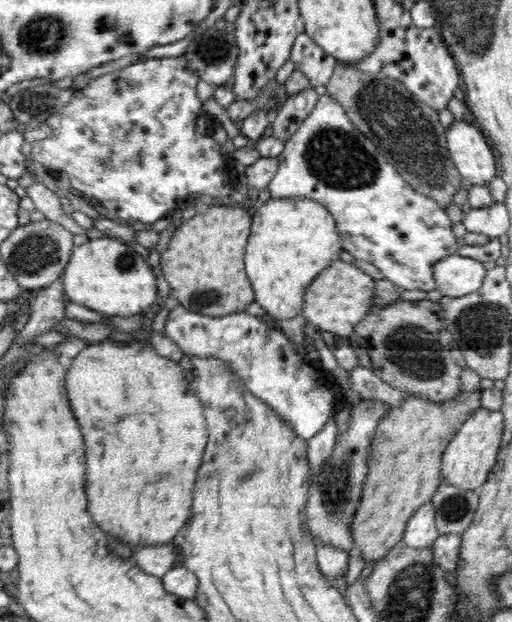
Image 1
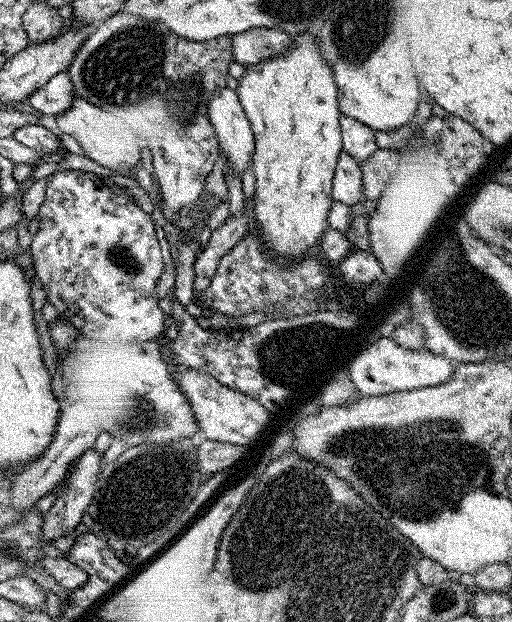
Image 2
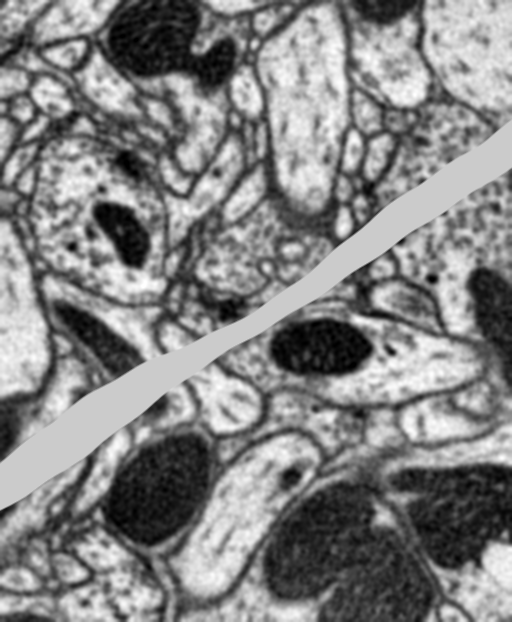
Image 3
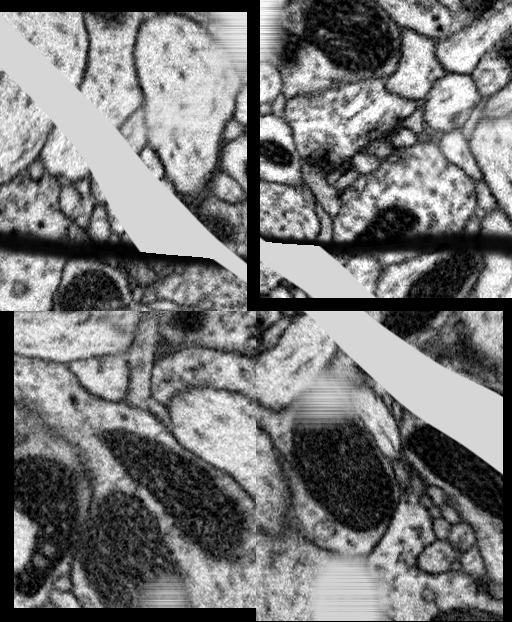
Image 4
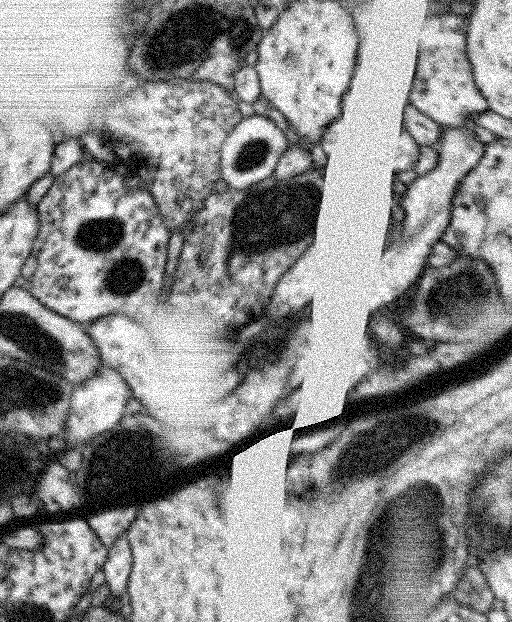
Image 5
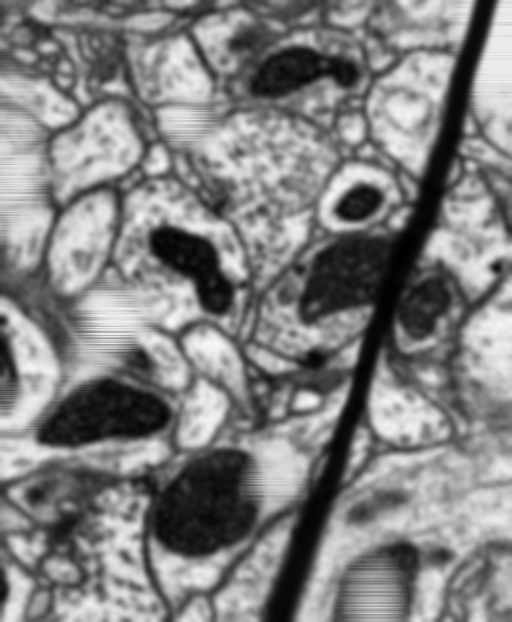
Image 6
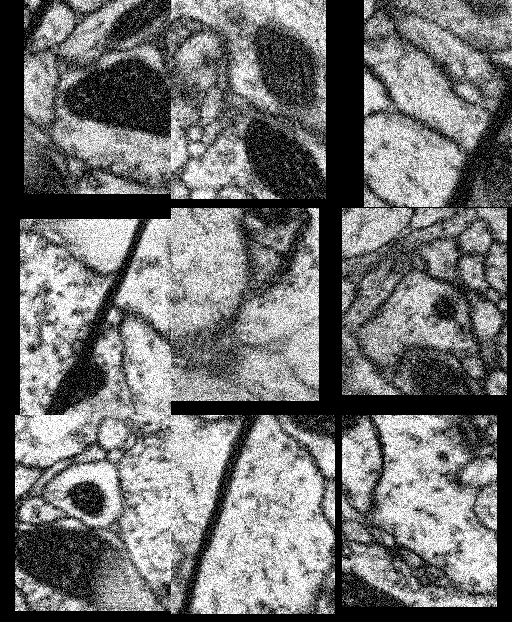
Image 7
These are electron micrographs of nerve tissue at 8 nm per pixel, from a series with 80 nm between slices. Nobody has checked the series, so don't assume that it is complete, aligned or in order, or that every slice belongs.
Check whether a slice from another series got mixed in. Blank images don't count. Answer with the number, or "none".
1

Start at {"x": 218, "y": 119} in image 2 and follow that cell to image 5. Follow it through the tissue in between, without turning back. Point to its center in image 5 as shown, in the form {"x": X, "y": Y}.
{"x": 246, "y": 82}

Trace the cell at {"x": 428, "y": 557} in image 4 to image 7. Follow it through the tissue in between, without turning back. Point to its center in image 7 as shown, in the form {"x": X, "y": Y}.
{"x": 482, "y": 472}

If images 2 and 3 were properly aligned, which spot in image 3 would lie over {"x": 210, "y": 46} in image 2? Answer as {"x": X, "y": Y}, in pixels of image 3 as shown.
{"x": 232, "y": 29}

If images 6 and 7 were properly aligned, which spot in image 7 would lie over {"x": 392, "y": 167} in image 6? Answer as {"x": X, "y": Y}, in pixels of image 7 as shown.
{"x": 71, "y": 469}

